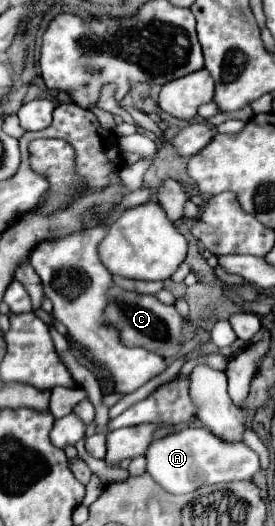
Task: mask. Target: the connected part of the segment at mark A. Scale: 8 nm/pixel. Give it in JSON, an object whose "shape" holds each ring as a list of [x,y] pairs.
{"shape":[[[185,428],[161,440],[155,440],[147,452],[147,472],[171,494],[189,494],[207,484],[249,480],[259,470],[259,458],[253,450],[243,450],[241,442],[225,442],[207,428]]]}

